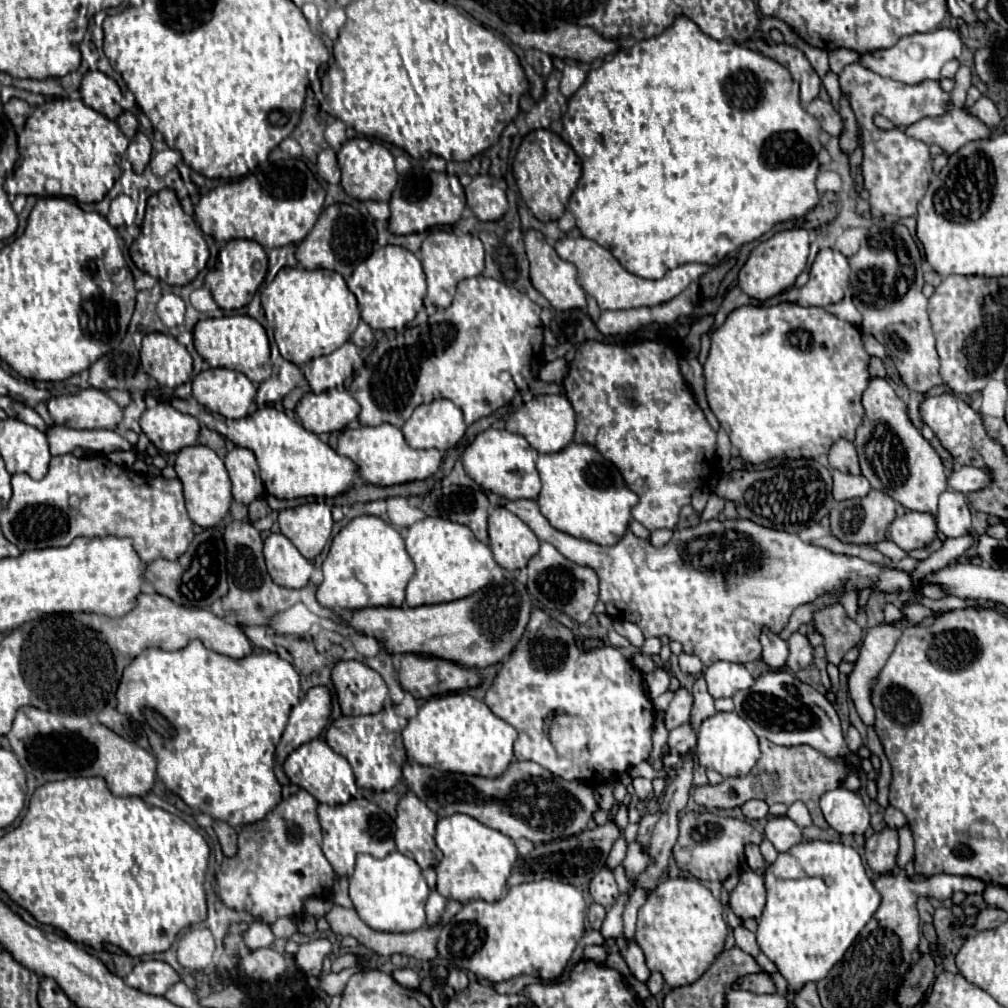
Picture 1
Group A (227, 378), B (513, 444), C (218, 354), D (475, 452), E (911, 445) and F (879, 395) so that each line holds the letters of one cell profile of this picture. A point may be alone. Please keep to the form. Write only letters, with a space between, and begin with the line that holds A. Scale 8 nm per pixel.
A
B D
C
E F

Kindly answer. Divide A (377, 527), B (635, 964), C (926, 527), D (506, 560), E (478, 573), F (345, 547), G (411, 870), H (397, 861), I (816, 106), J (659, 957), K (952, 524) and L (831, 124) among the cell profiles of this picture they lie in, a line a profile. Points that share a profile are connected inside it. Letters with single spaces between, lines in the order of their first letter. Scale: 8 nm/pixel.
A F
B
C
D
E
G H
I L
J
K

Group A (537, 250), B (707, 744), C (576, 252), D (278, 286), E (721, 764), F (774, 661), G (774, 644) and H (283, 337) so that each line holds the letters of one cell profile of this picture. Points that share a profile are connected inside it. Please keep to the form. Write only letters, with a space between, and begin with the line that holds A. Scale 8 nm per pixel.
A
B E
C
D H
F G

